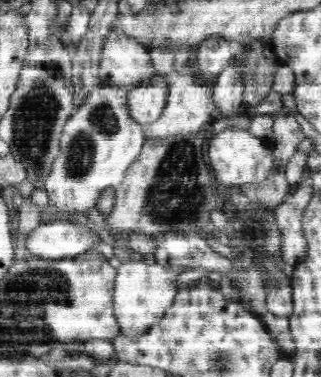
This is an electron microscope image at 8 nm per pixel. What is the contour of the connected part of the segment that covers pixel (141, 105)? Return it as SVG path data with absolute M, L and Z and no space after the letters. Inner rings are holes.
M156 75L129 94L129 113L143 127L156 121L167 105L168 88L165 75Z

